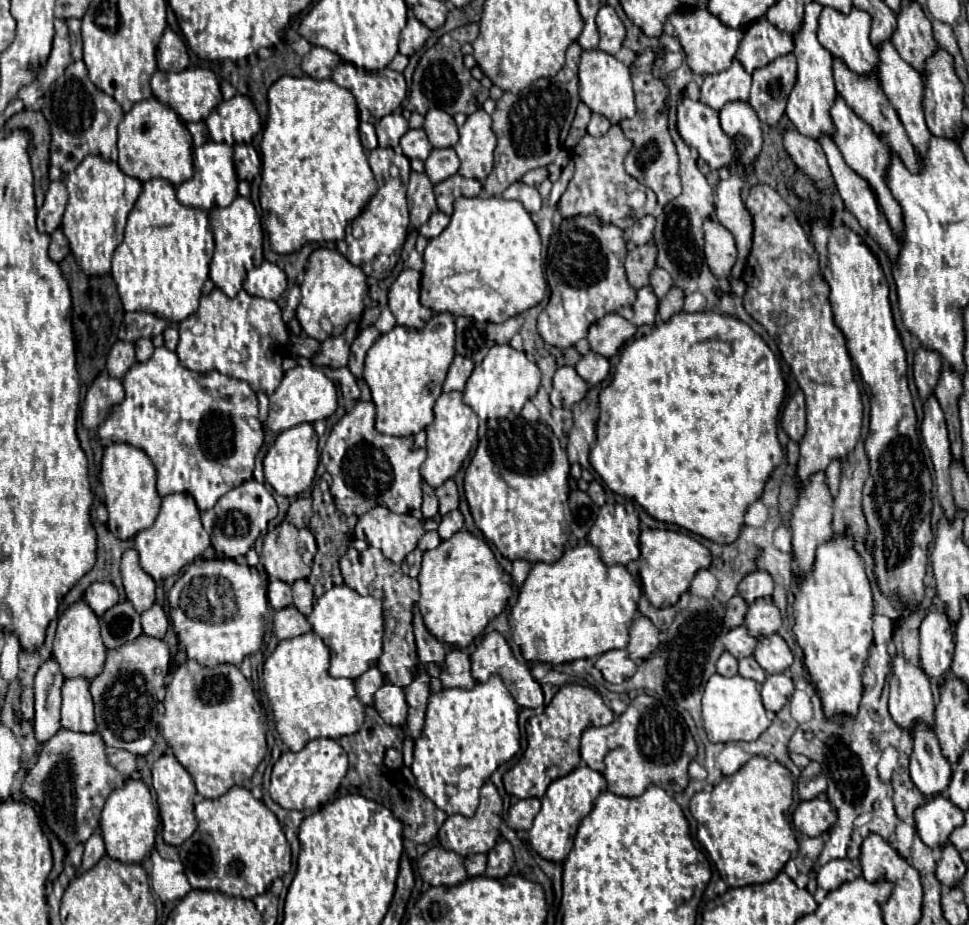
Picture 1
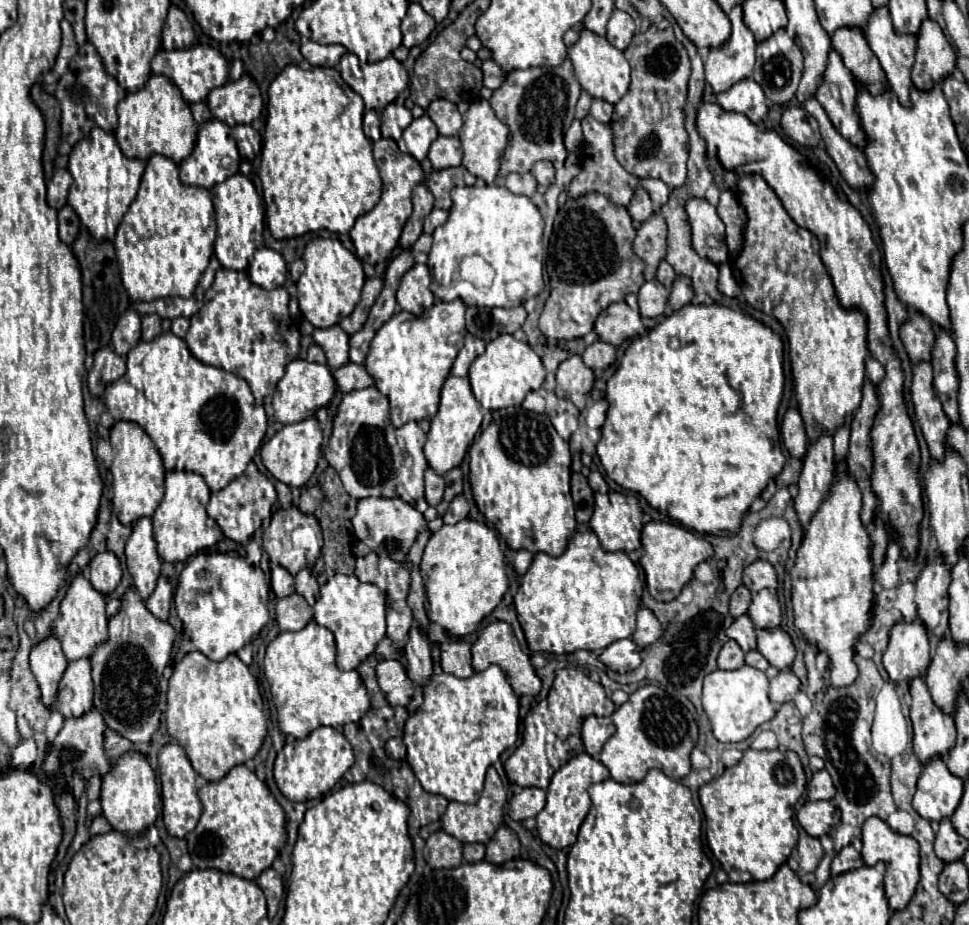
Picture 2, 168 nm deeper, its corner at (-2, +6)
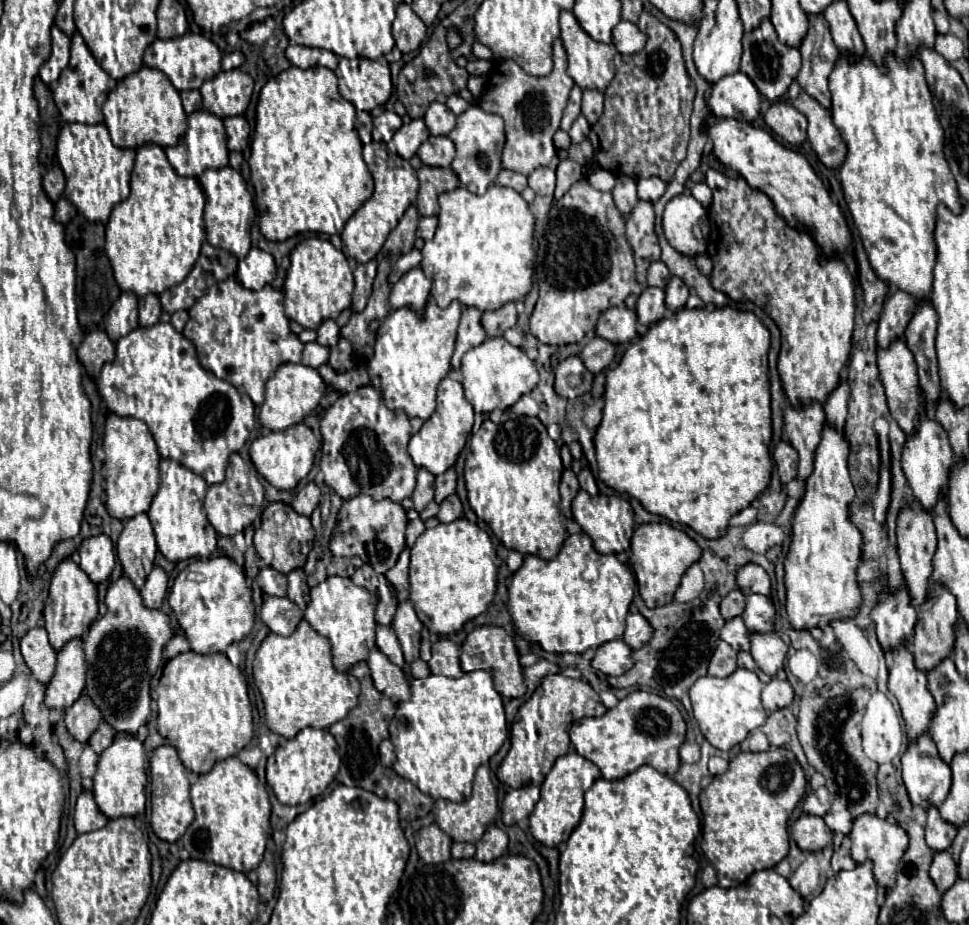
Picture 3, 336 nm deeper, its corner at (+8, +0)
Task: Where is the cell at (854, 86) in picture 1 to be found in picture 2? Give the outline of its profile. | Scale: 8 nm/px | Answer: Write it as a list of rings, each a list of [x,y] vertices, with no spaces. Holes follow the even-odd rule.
[[[836,30],[836,34],[832,36],[832,48],[842,56],[842,62],[846,64],[850,74],[856,76],[858,84],[866,80],[866,84],[870,84],[870,92],[878,92],[878,88],[888,86],[886,74],[860,30]]]

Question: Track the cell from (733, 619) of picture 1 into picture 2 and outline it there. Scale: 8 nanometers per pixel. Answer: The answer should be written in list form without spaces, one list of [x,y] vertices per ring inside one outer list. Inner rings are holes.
[[[740,586],[740,588],[732,594],[732,598],[730,598],[730,616],[738,618],[738,616],[746,614],[750,602],[752,602],[750,590],[748,590],[746,586]]]

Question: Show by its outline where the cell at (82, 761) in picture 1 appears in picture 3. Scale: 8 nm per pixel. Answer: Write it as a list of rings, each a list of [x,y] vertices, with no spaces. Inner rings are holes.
[[[86,690],[82,692],[82,696],[66,710],[66,726],[70,730],[70,734],[80,740],[80,742],[88,742],[90,734],[98,728],[98,724],[102,722],[100,718],[100,710],[96,710],[94,702],[88,698]]]

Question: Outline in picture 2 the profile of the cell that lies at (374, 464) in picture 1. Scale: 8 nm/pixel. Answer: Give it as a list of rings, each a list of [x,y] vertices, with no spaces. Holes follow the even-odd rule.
[[[370,386],[364,390],[348,392],[334,416],[334,432],[328,442],[328,464],[338,472],[344,490],[352,498],[402,498],[408,504],[424,498],[424,470],[428,462],[424,458],[426,434],[416,422],[408,422],[402,428],[390,424],[388,398]]]

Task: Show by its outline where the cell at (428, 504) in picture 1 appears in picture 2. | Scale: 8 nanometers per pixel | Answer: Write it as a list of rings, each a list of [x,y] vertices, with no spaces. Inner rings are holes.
[[[430,468],[426,470],[426,502],[430,506],[438,506],[438,502],[442,500],[444,494],[444,480],[442,476],[434,474]]]

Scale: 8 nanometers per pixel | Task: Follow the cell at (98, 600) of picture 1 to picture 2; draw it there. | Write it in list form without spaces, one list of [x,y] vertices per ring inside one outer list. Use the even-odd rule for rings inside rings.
[[[102,552],[96,554],[90,562],[90,584],[102,592],[104,596],[112,594],[114,588],[120,584],[122,570],[120,562],[112,552]]]

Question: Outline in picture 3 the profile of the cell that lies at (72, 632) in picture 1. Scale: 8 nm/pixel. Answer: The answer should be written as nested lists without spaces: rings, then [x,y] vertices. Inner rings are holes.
[[[64,558],[52,574],[50,594],[44,608],[44,620],[46,620],[44,628],[48,630],[50,644],[56,650],[60,650],[68,640],[82,636],[84,630],[88,630],[90,624],[96,620],[96,616],[98,616],[96,584],[88,578],[88,574],[84,574],[84,570],[80,570],[80,566],[72,558]]]

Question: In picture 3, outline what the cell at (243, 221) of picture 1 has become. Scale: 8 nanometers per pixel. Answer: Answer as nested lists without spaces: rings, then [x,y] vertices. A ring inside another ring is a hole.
[[[224,166],[220,170],[204,170],[198,182],[202,184],[202,190],[206,196],[204,226],[206,226],[208,242],[212,246],[232,252],[238,260],[242,260],[250,250],[250,226],[256,218],[254,200],[252,200],[252,194],[248,192],[244,178],[234,168]]]

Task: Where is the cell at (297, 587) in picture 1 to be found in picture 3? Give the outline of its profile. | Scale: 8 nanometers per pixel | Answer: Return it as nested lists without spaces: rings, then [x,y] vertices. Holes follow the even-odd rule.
[[[292,570],[288,574],[288,598],[298,604],[302,610],[308,604],[308,584],[304,570]]]

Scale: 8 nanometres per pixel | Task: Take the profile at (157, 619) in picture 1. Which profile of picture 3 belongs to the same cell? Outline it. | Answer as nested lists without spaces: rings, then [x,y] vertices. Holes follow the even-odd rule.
[[[154,568],[148,578],[146,578],[146,584],[140,588],[140,594],[144,598],[144,606],[148,608],[160,608],[162,606],[162,600],[166,596],[166,590],[168,590],[168,576],[162,568]]]

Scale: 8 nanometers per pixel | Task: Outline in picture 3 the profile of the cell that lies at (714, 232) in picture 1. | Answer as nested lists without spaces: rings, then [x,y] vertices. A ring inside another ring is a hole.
[[[678,194],[664,208],[664,236],[674,250],[692,258],[706,252],[706,240],[698,228],[706,220],[706,208],[692,194]]]

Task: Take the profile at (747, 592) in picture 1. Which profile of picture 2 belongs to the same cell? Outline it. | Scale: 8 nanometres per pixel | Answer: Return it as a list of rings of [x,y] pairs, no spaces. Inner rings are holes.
[[[756,560],[750,566],[744,568],[744,586],[750,588],[750,592],[758,592],[762,588],[774,590],[778,586],[776,570],[766,560]]]

